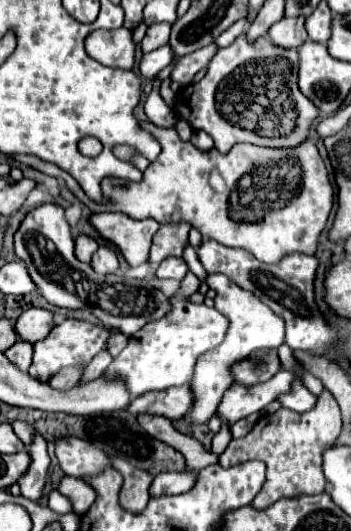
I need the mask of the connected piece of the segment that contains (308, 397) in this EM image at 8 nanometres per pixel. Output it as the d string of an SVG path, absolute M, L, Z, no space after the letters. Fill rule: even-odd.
M295 383L293 389L291 389L289 393L285 393L285 395L279 397L279 401L283 403L283 407L293 409L293 411L297 411L297 413L311 411L311 409L315 407L315 403L317 403L317 395L313 395L307 387L301 389L299 383ZM293 389L295 389L295 391L293 391Z

